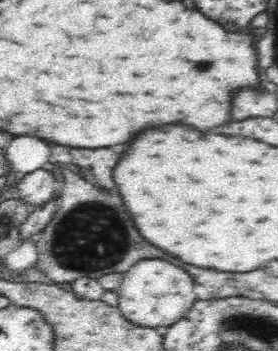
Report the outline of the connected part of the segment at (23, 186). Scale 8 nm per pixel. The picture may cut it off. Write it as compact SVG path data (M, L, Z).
M39 168L25 174L25 177L19 180L16 190L20 193L20 199L36 206L49 202L55 194L57 172L58 170Z

